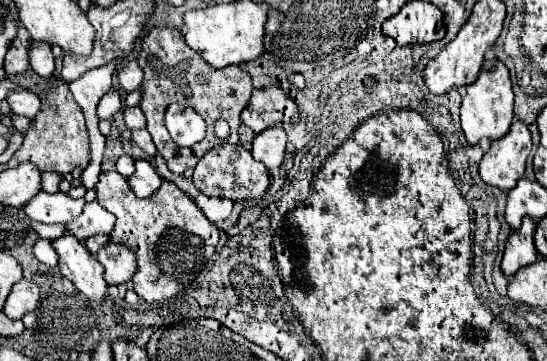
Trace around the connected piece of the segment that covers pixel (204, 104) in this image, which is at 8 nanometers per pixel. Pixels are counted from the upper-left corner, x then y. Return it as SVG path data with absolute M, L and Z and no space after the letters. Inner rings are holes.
M155 26L151 28L149 34L141 38L141 52L137 56L137 62L145 74L143 84L139 88L141 92L141 102L139 108L143 110L147 118L147 130L157 146L157 152L165 158L169 170L173 174L183 174L187 168L195 168L195 164L201 160L201 156L211 150L211 146L221 144L221 140L215 136L215 120L223 118L231 126L231 134L227 142L235 144L237 140L237 130L241 126L241 112L247 106L247 100L251 96L251 78L241 66L227 66L227 68L213 68L209 66L195 50L191 50L183 38L183 34L175 28L167 26ZM179 102L183 106L191 106L201 118L207 122L207 136L203 138L203 144L197 144L193 148L183 148L177 146L165 124L163 124L163 114L169 104Z

